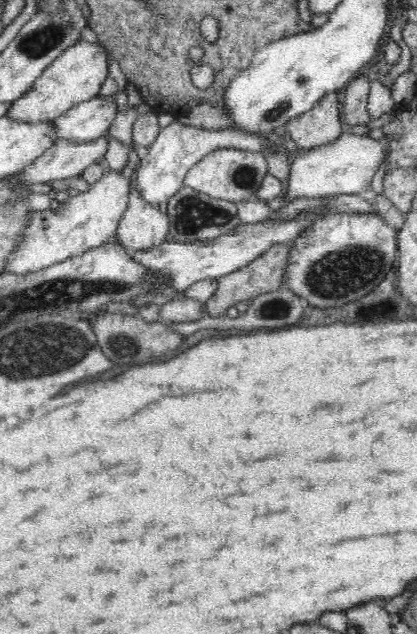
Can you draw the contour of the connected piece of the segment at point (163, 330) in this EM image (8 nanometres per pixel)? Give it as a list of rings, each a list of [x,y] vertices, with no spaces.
[[[106,312],[90,318],[93,332],[97,336],[97,345],[114,364],[129,366],[131,363],[145,363],[149,359],[158,359],[166,351],[177,349],[183,343],[184,336],[171,330],[167,322],[157,320],[147,322],[140,315],[113,314]]]

